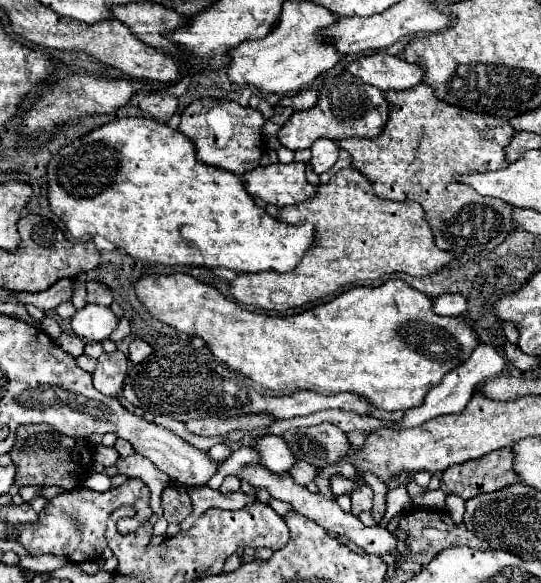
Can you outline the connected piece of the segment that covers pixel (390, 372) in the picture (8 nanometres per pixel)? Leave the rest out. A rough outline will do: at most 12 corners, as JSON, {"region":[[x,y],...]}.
{"region":[[183,273],[155,319],[267,389],[421,405],[479,345],[391,279],[291,317]]}

